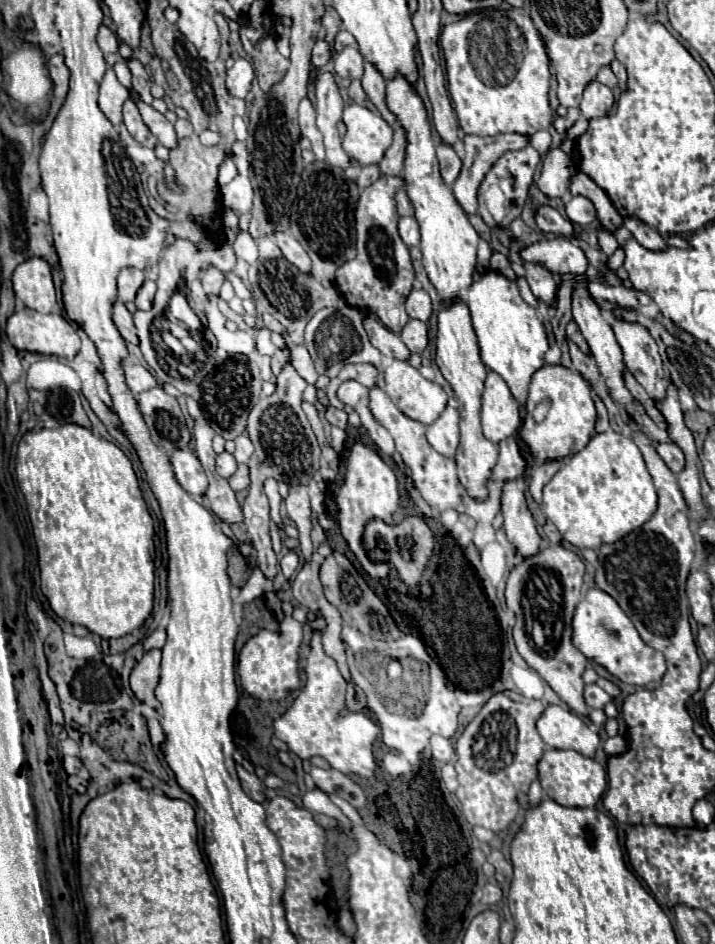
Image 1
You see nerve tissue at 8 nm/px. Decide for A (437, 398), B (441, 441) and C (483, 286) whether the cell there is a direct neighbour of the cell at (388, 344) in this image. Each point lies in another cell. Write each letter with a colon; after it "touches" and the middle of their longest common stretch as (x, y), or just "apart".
A: touches (399, 359)
B: apart
C: apart

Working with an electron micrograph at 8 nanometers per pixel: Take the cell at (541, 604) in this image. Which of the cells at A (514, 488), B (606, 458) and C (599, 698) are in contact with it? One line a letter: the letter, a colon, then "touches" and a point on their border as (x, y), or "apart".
A: touches (532, 555)
B: touches (571, 546)
C: touches (584, 698)

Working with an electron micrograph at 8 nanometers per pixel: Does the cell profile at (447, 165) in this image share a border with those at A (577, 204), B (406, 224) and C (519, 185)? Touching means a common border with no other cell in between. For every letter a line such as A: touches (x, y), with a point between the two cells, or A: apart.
A: apart
B: apart
C: apart

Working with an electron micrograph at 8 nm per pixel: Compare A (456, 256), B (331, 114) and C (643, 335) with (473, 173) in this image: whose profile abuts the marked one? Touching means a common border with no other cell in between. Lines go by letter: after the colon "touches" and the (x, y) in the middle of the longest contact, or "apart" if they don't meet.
A: touches (457, 202)
B: apart
C: apart

